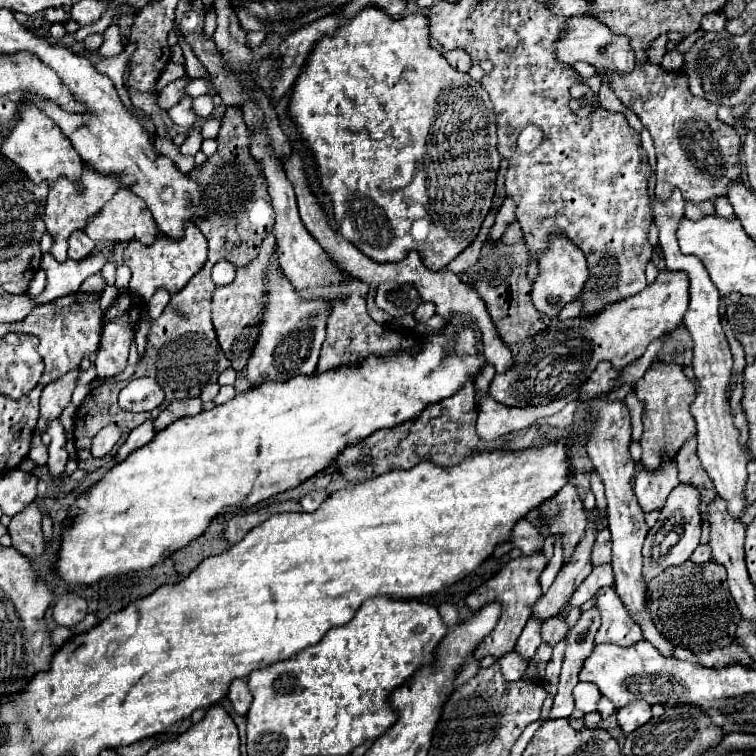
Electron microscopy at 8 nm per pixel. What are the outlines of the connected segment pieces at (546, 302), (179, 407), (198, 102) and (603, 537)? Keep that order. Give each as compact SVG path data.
M553 231L553 235L549 235L547 239L547 247L545 251L539 251L537 253L537 263L539 263L539 273L533 281L533 291L531 291L531 299L533 299L533 305L549 315L551 319L557 317L559 309L563 305L567 305L569 301L573 301L581 289L583 289L583 283L587 281L587 263L585 263L585 255L581 255L581 249L579 247L573 247L565 235L561 235L559 231Z
M193 397L193 399L179 399L179 401L173 401L169 403L167 409L161 411L161 415L155 419L155 429L161 431L165 429L167 425L171 425L173 421L181 419L181 417L191 417L191 415L197 415L203 411L203 401L199 397Z
M201 95L201 97L193 99L193 111L199 117L209 117L211 109L213 109L213 97L211 95Z
M605 527L597 535L597 541L595 541L595 547L593 547L593 553L591 553L591 563L603 565L603 563L609 563L609 559L611 559L611 533Z

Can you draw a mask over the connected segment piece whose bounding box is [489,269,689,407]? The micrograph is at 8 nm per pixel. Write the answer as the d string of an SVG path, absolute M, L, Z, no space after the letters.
M659 271L657 279L647 285L641 293L607 305L595 319L567 319L567 321L553 321L551 327L547 327L543 333L535 335L531 341L521 343L519 347L515 347L515 365L513 369L509 369L503 375L495 375L491 385L489 385L489 395L503 405L509 407L527 407L527 405L539 405L543 403L543 397L549 399L557 399L557 397L565 397L573 391L577 391L593 373L595 365L603 359L611 361L615 369L623 369L629 363L633 363L635 359L639 359L647 345L651 341L655 341L657 337L661 337L663 333L673 331L673 327L677 327L677 323L683 323L685 317L685 307L689 307L689 279L685 279L685 275L681 275L681 271Z

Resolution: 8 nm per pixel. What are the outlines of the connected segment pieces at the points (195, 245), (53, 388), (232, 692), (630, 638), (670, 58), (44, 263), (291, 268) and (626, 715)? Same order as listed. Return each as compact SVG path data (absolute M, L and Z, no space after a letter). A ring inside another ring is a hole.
M191 221L185 223L185 235L181 239L169 239L167 235L161 235L155 239L153 245L143 245L135 241L129 241L123 251L123 261L131 269L131 291L137 293L141 299L149 301L155 289L165 287L169 293L177 293L187 285L187 281L205 265L207 261L207 239L195 227Z
M71 371L69 375L63 375L61 379L49 383L41 393L41 417L37 421L35 433L45 433L45 427L61 415L65 405L71 401L71 393L75 389L75 379L79 371Z
M235 679L229 687L229 699L235 707L235 711L239 715L245 715L249 711L249 705L251 705L251 693L247 689L247 683L245 679Z
M601 587L595 595L595 609L601 615L601 627L597 631L595 643L615 643L631 645L643 639L641 627L629 617L621 599L613 587Z
M667 51L661 61L661 67L665 67L667 71L677 71L681 69L681 65L683 65L683 57L677 51Z
M109 243L101 247L97 253L89 255L89 259L81 259L81 263L77 263L75 259L67 259L65 263L59 263L49 252L43 253L40 268L46 273L47 287L43 289L41 295L33 297L35 305L45 305L63 295L77 293L87 277L101 271L101 267L107 263L109 255L115 251L117 245L119 243Z
M251 133L251 151L265 173L269 197L273 201L273 209L275 209L275 217L277 217L275 227L273 227L273 233L277 237L277 259L279 259L279 265L281 265L285 277L293 283L293 289L297 291L299 297L327 299L329 303L333 303L333 307L329 309L329 315L327 315L327 337L321 347L321 355L319 355L315 373L339 369L341 365L359 365L369 357L393 355L393 353L401 353L407 349L419 351L421 337L417 339L415 331L407 331L407 329L401 331L391 325L381 325L369 317L369 313L365 309L365 297L367 297L369 285L361 283L361 281L353 279L351 275L343 273L341 269L337 269L335 263L331 263L329 257L325 255L323 247L303 227L299 213L297 213L293 187L287 181L285 171L279 165L277 157L269 149L269 141L265 139L263 133Z
M629 703L629 707L621 707L617 711L617 721L619 721L621 729L625 731L625 735L635 731L643 723L647 723L649 719L651 719L649 703Z

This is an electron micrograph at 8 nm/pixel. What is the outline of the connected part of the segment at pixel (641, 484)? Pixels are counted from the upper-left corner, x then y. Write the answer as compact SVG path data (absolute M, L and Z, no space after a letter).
M663 455L661 465L657 471L649 471L649 469L641 469L635 477L633 483L633 491L639 499L639 505L643 507L643 511L653 511L653 509L661 509L669 497L669 493L679 485L677 479L677 463L673 457Z

